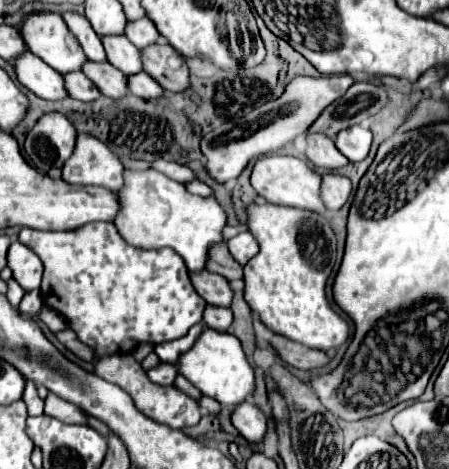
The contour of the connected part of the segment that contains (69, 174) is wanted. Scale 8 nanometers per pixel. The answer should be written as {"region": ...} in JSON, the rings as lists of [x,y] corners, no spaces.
{"region":[[[79,134],[75,150],[63,166],[63,180],[69,184],[103,186],[107,190],[117,192],[123,186],[123,164],[107,146],[103,146],[103,142],[99,142],[97,138],[91,138],[91,134]]]}

